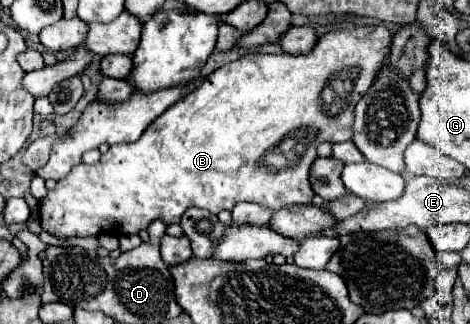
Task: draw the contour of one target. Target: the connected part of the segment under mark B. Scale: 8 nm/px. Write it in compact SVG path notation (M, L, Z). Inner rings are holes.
M378 25L378 27L354 27L354 29L342 29L342 31L330 31L324 37L318 39L316 47L308 53L308 55L264 55L264 53L248 53L244 57L240 57L238 61L226 63L220 69L216 69L214 73L210 73L200 87L196 87L194 91L188 93L188 97L176 101L172 107L168 107L168 111L164 111L164 115L156 117L144 131L144 135L128 145L112 145L102 159L98 161L98 165L76 165L62 181L58 181L54 191L48 191L48 195L40 201L40 223L42 229L56 235L56 237L96 237L100 233L106 235L138 235L142 229L148 229L148 225L156 219L160 219L166 225L172 223L180 223L182 213L188 207L200 207L200 209L208 209L210 213L220 213L224 209L232 209L236 203L240 201L250 201L250 203L258 203L262 207L268 209L280 209L286 205L308 205L314 199L314 191L310 187L310 167L316 159L316 147L324 141L328 143L340 143L340 141L348 141L352 137L352 121L354 121L354 107L356 103L362 99L362 95L368 91L368 87L374 81L376 71L380 69L384 57L390 53L390 41L392 35L386 27ZM284 141L292 141L296 147L288 149L284 147Z

